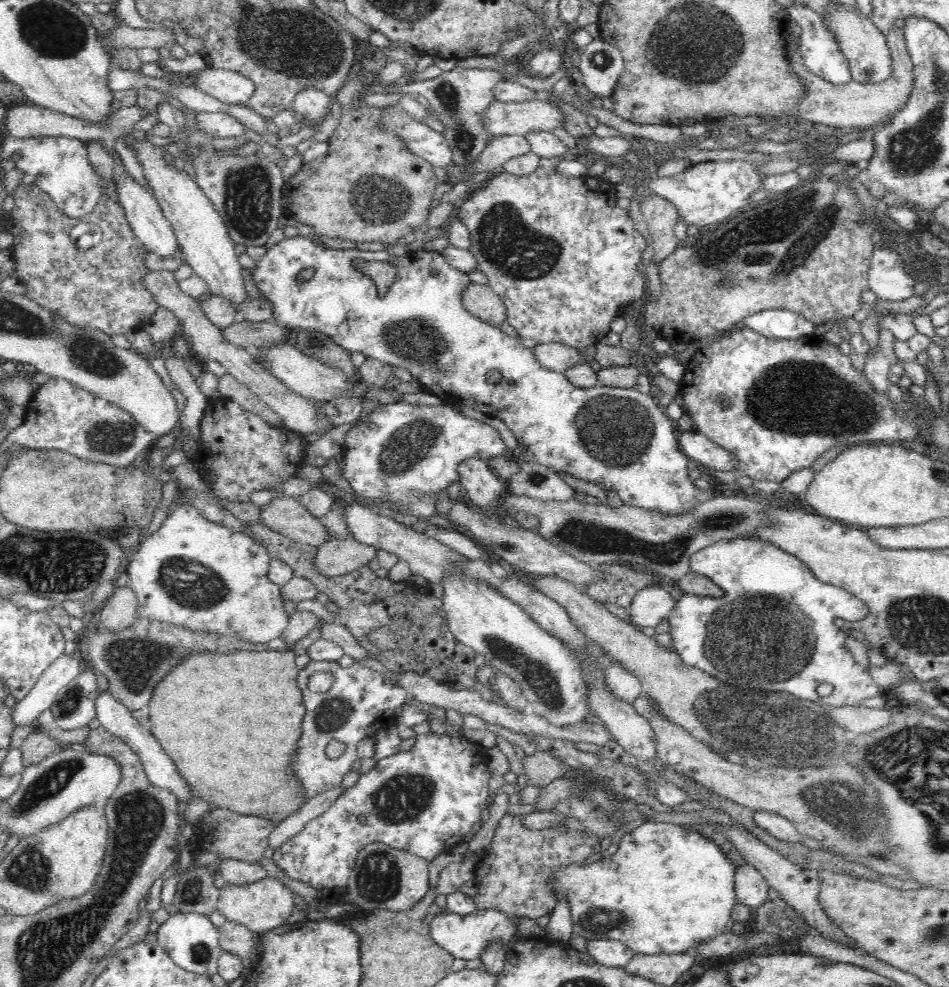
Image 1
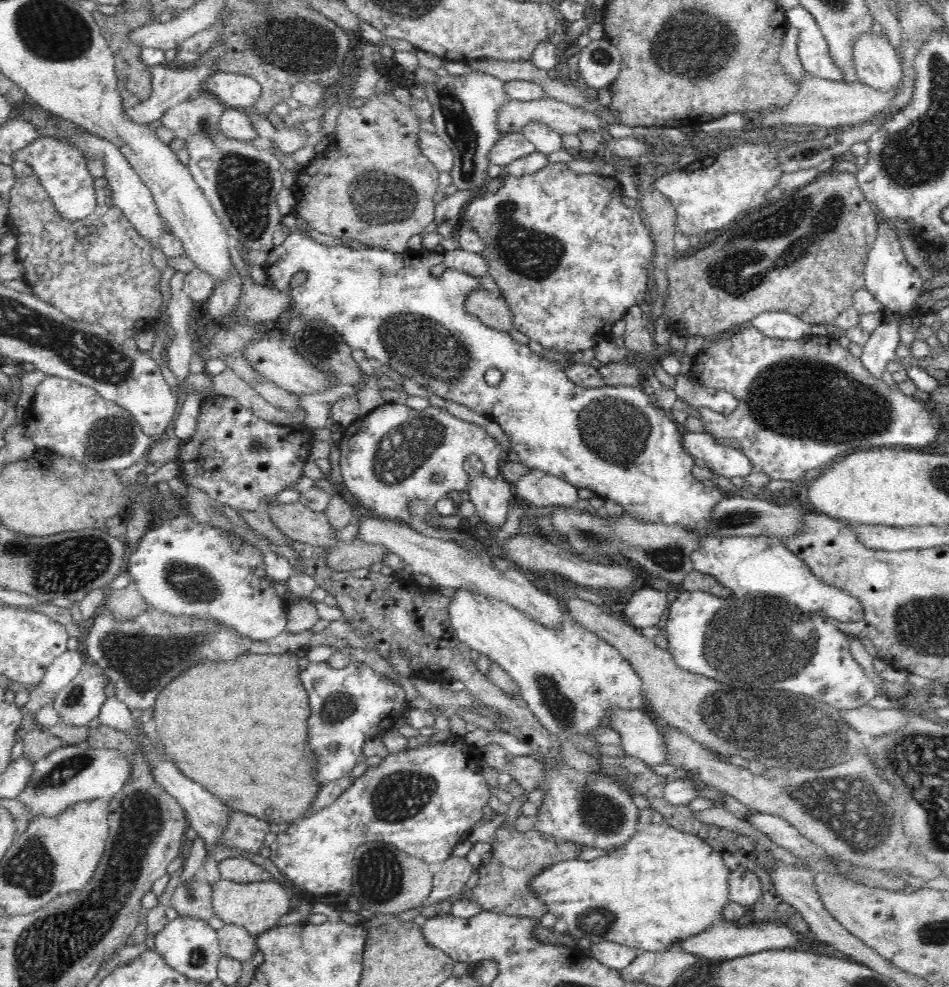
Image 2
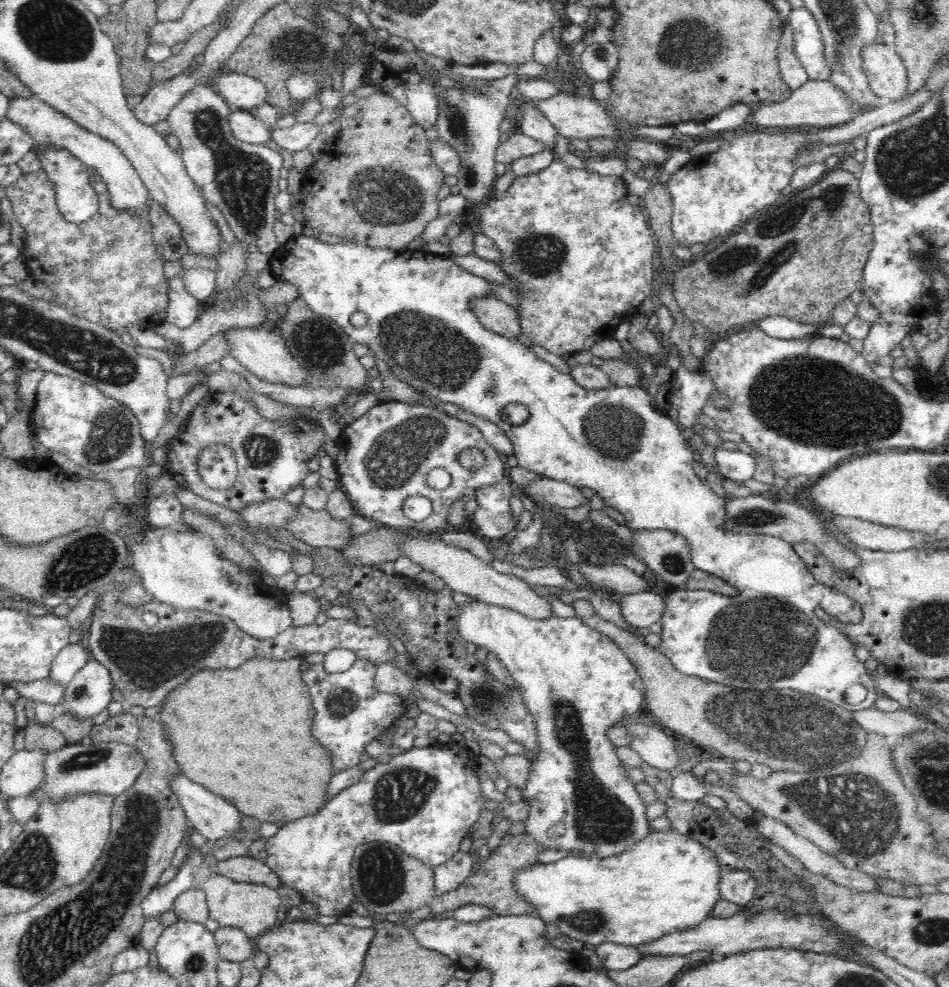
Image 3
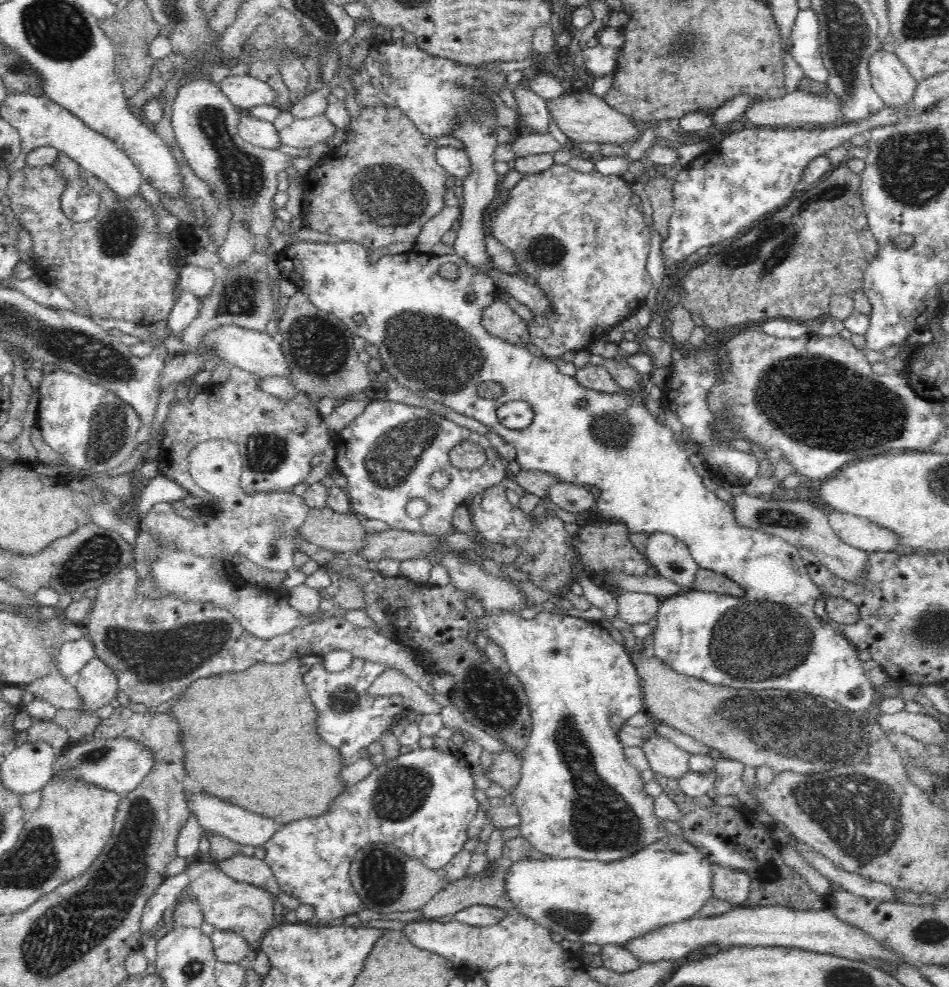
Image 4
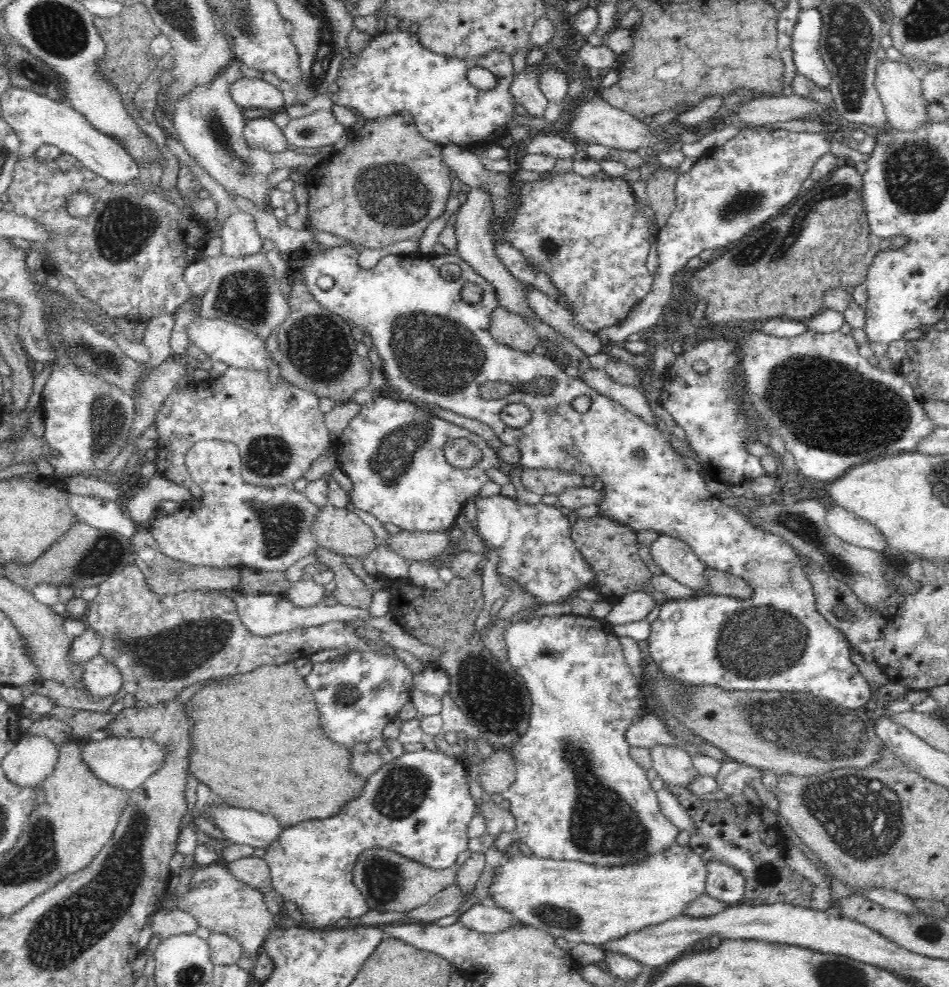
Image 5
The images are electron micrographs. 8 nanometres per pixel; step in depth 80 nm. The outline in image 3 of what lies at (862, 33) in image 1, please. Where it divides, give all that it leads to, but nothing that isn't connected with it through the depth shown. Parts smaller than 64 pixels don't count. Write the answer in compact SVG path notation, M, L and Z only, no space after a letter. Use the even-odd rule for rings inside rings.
M881 41L867 47L862 67L870 88L885 102L898 102L908 94L908 71L901 56Z

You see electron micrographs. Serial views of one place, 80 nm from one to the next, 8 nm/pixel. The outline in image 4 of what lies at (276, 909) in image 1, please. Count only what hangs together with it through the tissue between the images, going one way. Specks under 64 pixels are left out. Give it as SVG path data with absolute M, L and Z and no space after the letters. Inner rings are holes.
M219 866L201 873L190 882L188 889L191 898L200 907L204 923L214 926L215 930L231 930L239 934L253 952L274 924L274 896L259 886L234 880Z

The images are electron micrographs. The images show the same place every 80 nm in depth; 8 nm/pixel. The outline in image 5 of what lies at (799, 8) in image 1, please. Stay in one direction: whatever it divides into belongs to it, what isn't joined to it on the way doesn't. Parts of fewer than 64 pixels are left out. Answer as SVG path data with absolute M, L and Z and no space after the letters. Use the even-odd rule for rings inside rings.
M816 8L801 9L791 35L791 51L795 72L812 80L818 88L830 90L832 73L819 51L822 13Z

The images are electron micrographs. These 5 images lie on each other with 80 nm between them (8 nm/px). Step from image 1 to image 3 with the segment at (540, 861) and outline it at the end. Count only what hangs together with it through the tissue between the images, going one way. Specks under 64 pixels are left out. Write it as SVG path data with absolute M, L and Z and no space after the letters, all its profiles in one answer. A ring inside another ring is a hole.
M506 833L500 845L491 851L488 860L483 862L476 872L472 872L460 886L431 898L428 903L430 912L435 914L435 917L440 917L444 912L454 912L456 908L468 904L479 904L494 909L496 914L502 916L533 914L531 906L515 893L513 876L521 866L538 863L538 855L543 851L543 848L534 842L529 834L512 835Z

